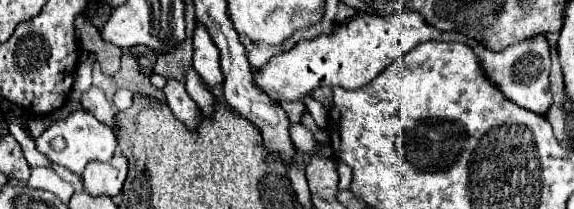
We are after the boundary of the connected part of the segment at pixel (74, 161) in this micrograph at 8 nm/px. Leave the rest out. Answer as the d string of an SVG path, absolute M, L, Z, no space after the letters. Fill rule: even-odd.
M74 111L70 117L54 121L38 139L36 139L36 149L46 155L52 163L62 165L70 169L72 173L82 173L84 167L90 161L108 161L114 155L116 149L116 137L114 131L100 123L92 113L88 111Z

